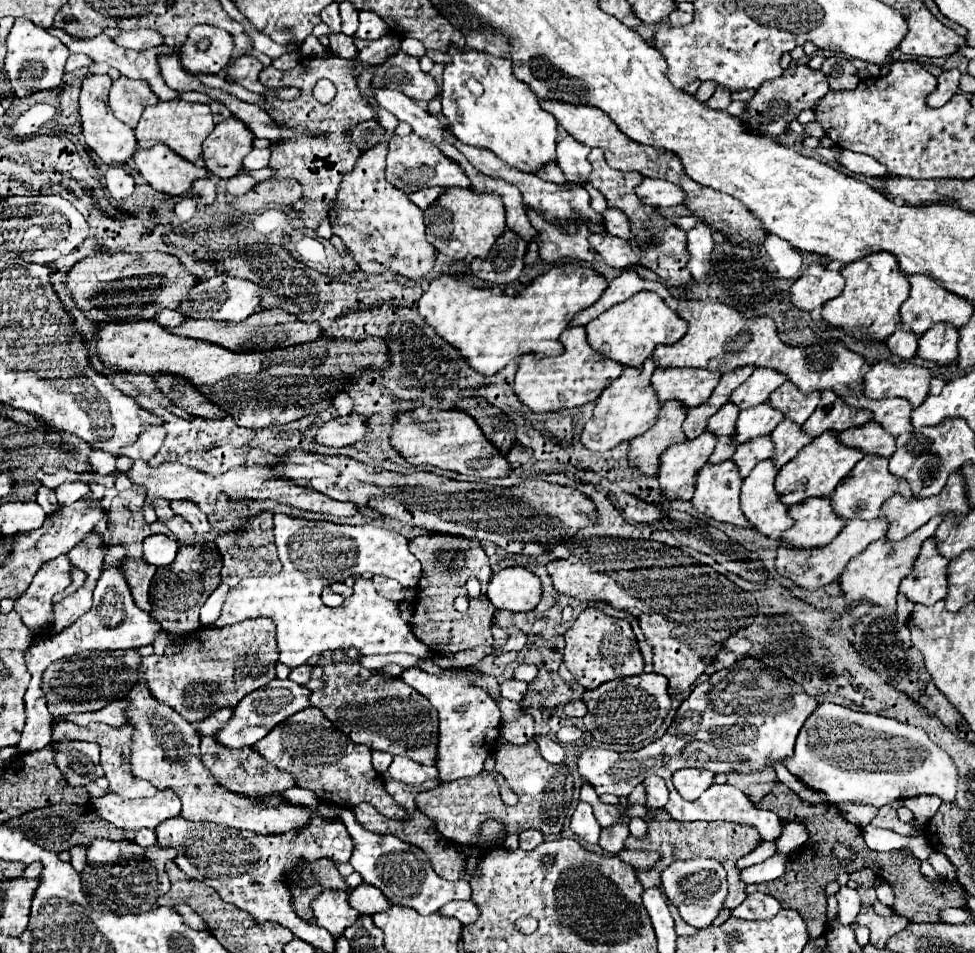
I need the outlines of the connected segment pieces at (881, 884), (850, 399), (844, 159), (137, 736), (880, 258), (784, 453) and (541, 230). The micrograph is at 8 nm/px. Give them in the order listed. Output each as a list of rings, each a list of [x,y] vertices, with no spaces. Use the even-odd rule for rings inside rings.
[[[878,880],[874,888],[876,888],[876,894],[878,894],[878,900],[880,900],[884,906],[892,906],[892,904],[894,904],[894,894],[892,894],[892,888],[890,888],[888,882]]]
[[[624,270],[616,280],[610,282],[610,286],[604,290],[600,300],[576,314],[576,318],[570,322],[570,326],[586,326],[594,318],[598,318],[608,308],[626,302],[634,294],[642,290],[652,290],[664,298],[664,302],[688,322],[688,332],[682,340],[678,340],[674,346],[658,346],[652,354],[652,360],[658,368],[706,368],[718,374],[732,372],[742,366],[756,366],[756,368],[772,368],[780,374],[786,374],[786,378],[798,386],[798,390],[804,390],[804,394],[810,394],[814,390],[834,390],[842,400],[848,402],[852,408],[862,408],[872,412],[872,422],[878,422],[888,434],[894,438],[906,432],[912,432],[910,424],[910,412],[912,406],[904,398],[886,398],[886,400],[870,400],[862,396],[862,366],[864,358],[850,352],[842,344],[830,342],[830,346],[808,346],[808,348],[792,348],[786,346],[778,334],[776,324],[768,316],[760,318],[744,318],[738,310],[732,310],[726,304],[718,302],[696,302],[696,300],[678,300],[672,298],[668,288],[662,282],[648,282],[642,280],[634,270]]]
[[[842,150],[838,160],[840,160],[840,164],[844,168],[848,168],[854,174],[864,174],[864,176],[870,176],[870,178],[886,178],[886,176],[890,176],[890,172],[878,160],[874,160],[870,156],[864,156],[864,154],[854,154],[854,152]]]
[[[140,678],[140,684],[130,690],[126,696],[126,722],[134,726],[132,738],[132,774],[136,778],[148,780],[158,790],[174,790],[174,794],[182,800],[180,816],[186,820],[208,820],[240,830],[248,830],[254,834],[284,834],[288,830],[300,830],[312,814],[320,814],[324,818],[336,818],[336,812],[328,804],[318,804],[316,810],[292,806],[282,796],[270,798],[242,798],[240,794],[232,794],[216,784],[210,770],[206,770],[200,762],[200,734],[194,726],[190,726],[176,710],[158,702],[148,690],[146,680]]]
[[[878,252],[842,268],[846,286],[842,294],[822,308],[822,318],[834,328],[846,330],[860,342],[884,342],[900,326],[900,306],[910,296],[910,284],[898,270],[898,262],[892,254]]]
[[[782,420],[774,432],[770,434],[770,438],[774,440],[774,466],[782,468],[786,462],[790,462],[812,438],[808,434],[802,432],[802,428],[798,428],[798,424],[790,422],[790,420]]]
[[[532,210],[528,212],[528,218],[532,226],[538,230],[538,240],[540,240],[540,256],[544,260],[560,260],[560,258],[572,258],[572,260],[586,260],[592,262],[596,250],[590,246],[588,236],[590,230],[584,226],[574,234],[566,236],[562,230],[558,230],[554,224],[546,222],[542,214],[534,214]]]

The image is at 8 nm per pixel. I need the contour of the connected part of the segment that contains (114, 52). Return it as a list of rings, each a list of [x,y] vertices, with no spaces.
[[[48,28],[48,32],[50,32],[52,36],[58,36],[58,38],[68,46],[70,52],[82,52],[82,54],[86,54],[90,60],[94,60],[94,62],[104,62],[104,64],[108,64],[110,68],[116,68],[122,76],[128,76],[128,78],[132,78],[132,80],[146,80],[146,82],[150,84],[152,92],[154,92],[160,100],[178,100],[178,92],[172,90],[172,88],[168,88],[166,82],[164,82],[164,78],[162,78],[162,74],[160,74],[160,68],[158,68],[158,62],[156,62],[156,54],[158,54],[158,52],[164,54],[179,54],[179,49],[170,48],[162,44],[149,50],[126,50],[126,48],[122,48],[122,46],[110,42],[112,38],[108,38],[108,36],[104,36],[104,34],[100,34],[100,36],[96,36],[96,38],[90,38],[90,40],[80,40],[80,38],[68,36],[64,30]]]

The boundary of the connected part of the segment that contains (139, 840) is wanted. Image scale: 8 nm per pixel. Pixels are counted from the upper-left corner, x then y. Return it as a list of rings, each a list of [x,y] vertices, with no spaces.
[[[138,830],[134,842],[136,842],[136,844],[142,844],[142,846],[146,846],[146,848],[150,848],[150,846],[158,844],[158,842],[156,842],[156,832],[154,832],[154,830]]]

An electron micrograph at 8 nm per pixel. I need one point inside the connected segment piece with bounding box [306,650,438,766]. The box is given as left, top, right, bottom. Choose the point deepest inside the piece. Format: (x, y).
(375, 709)

